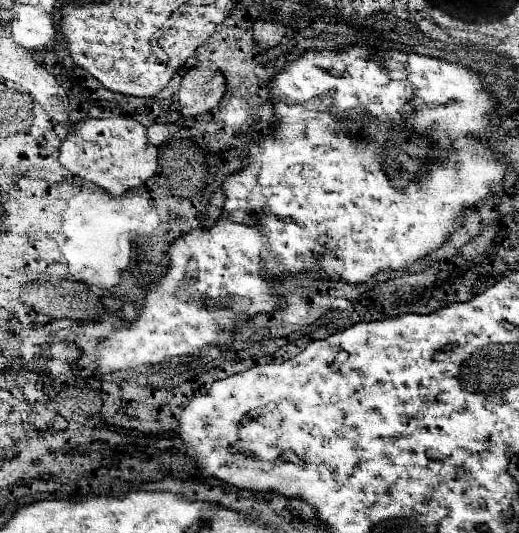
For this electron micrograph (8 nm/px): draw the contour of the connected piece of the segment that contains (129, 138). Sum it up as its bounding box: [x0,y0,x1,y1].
[59,119,181,195]

